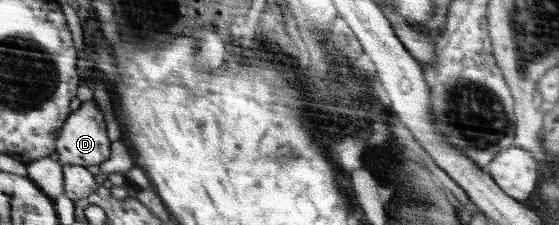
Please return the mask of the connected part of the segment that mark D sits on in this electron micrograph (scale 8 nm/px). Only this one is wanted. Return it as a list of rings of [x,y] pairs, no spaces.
[[[94,101],[82,102],[80,107],[70,113],[57,139],[58,163],[86,166],[100,165],[111,154],[111,142],[108,140],[106,122]]]

